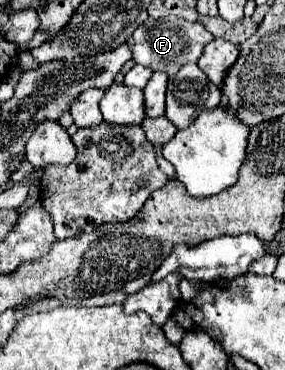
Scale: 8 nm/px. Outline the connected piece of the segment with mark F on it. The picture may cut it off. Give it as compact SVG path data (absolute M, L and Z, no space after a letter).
M167 17L163 23L159 21L157 25L141 25L135 35L133 35L133 45L131 45L131 53L135 63L141 63L145 67L151 67L153 71L165 71L167 75L175 75L183 65L197 61L201 57L201 51L205 47L205 43L213 41L215 37L205 31L205 27L195 21L181 21L173 17L173 21L169 21L171 17Z

